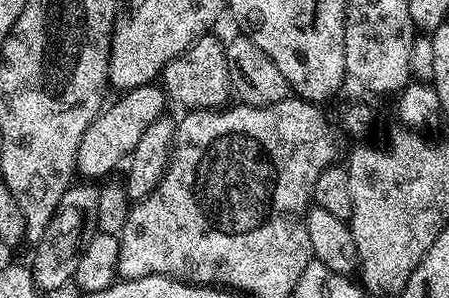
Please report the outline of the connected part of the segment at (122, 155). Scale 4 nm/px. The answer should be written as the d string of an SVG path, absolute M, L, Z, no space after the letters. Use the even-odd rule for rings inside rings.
M153 83L137 89L129 89L121 92L119 96L120 98L113 105L111 102L96 116L90 127L86 127L82 141L78 143L75 172L79 176L80 173L84 176L81 178L104 179L111 174L108 173L111 169L116 169L119 165L121 168L134 151L138 139L142 139L142 131L146 131L146 127L150 127L150 123L165 112L166 94L159 84Z

